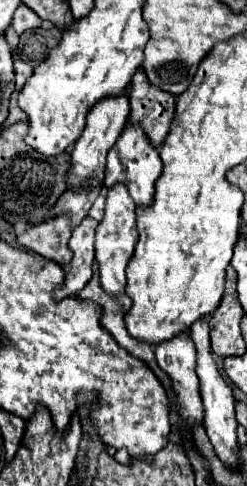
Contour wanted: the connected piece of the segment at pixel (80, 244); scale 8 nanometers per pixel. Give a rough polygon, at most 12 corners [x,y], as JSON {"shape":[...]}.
{"shape":[[85,218],[71,234],[73,260],[63,268],[65,284],[55,298],[85,288],[93,268],[93,232]]}

